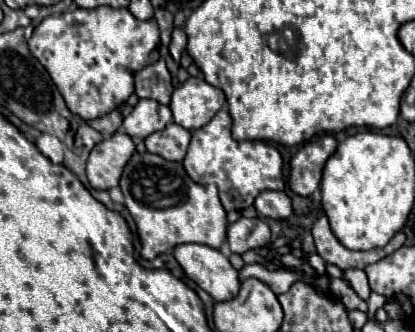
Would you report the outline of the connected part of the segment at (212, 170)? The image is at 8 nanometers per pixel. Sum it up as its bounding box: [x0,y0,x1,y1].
[183,109,285,211]

